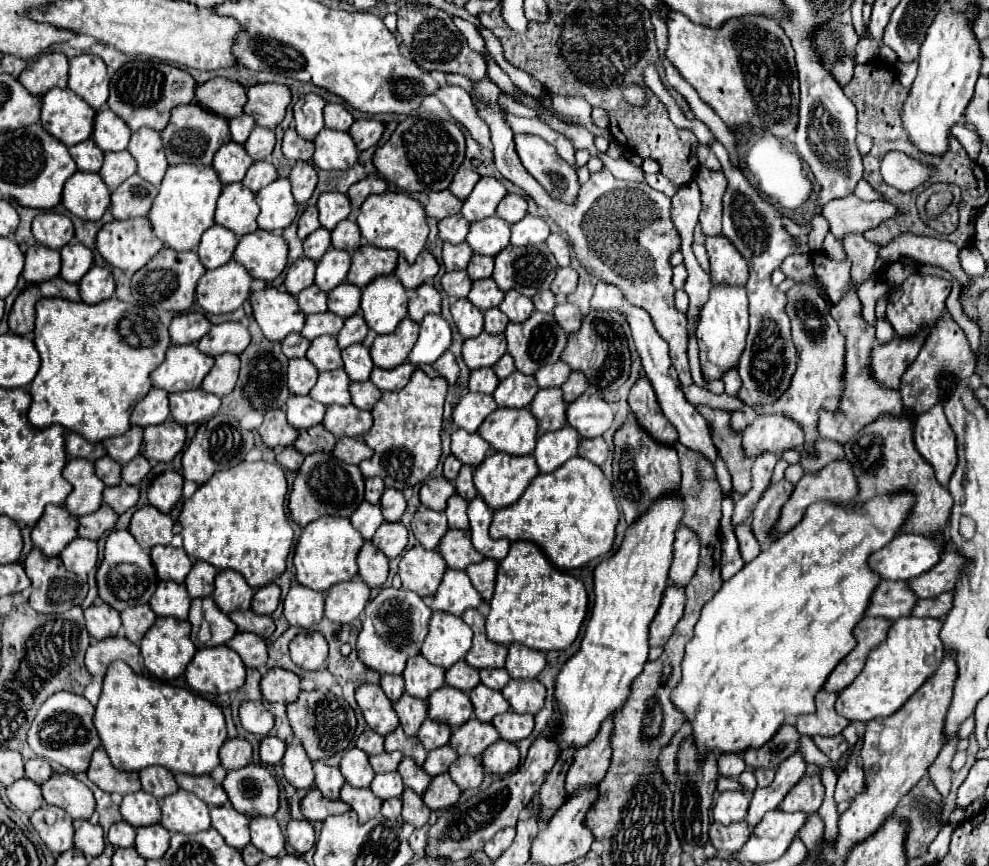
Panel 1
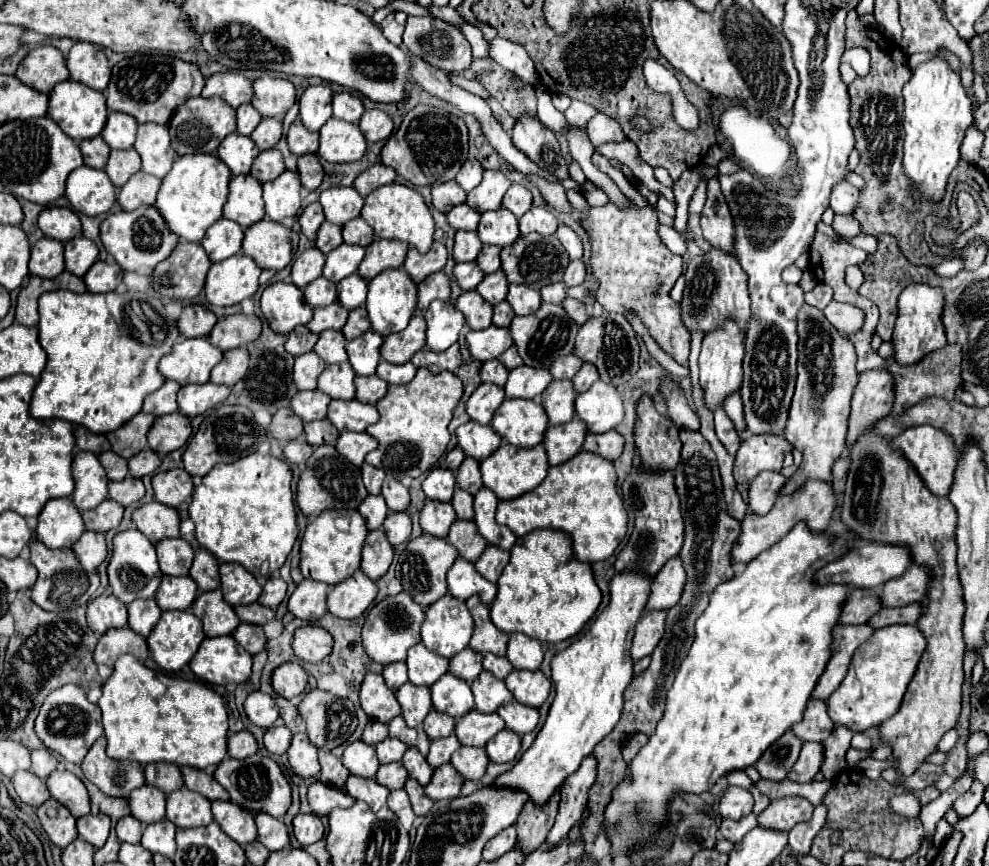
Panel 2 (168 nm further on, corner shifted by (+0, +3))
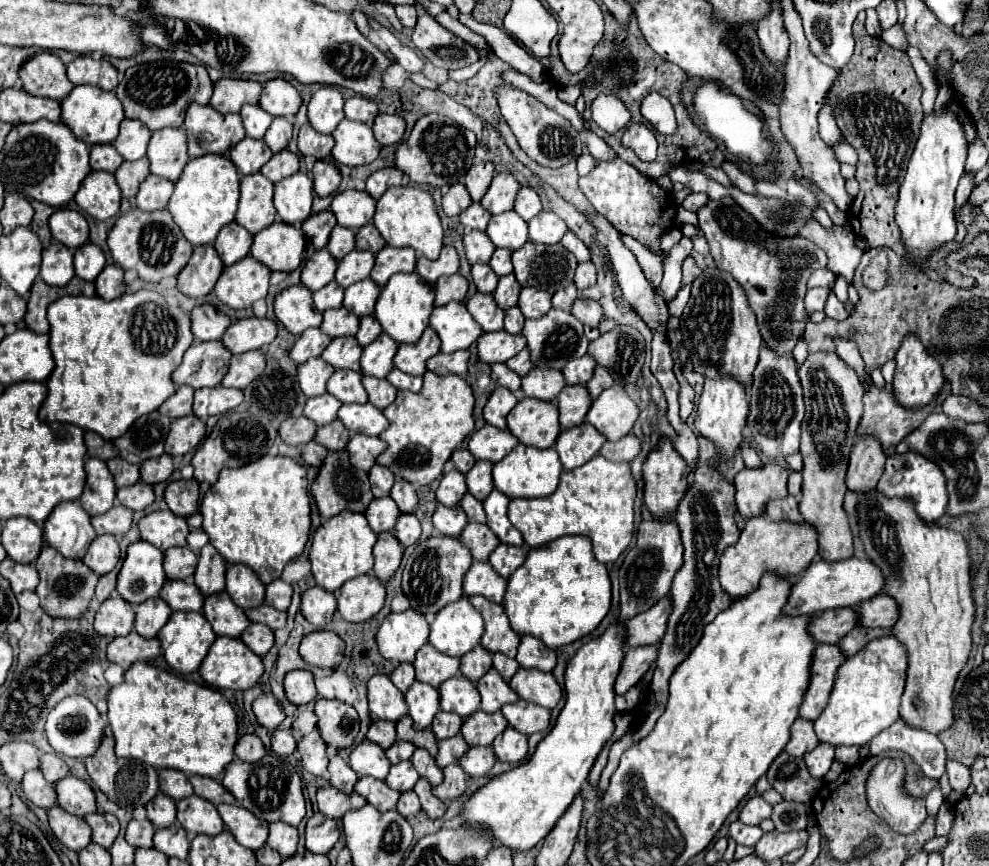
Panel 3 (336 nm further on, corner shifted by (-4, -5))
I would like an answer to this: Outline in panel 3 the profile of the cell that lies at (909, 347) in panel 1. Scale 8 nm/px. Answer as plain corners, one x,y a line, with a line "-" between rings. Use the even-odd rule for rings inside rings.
866,438
866,442
856,442
850,452
846,486
858,494
870,492
872,488
876,488
878,476
882,476
884,462
886,456
882,454
882,446
878,446
874,438

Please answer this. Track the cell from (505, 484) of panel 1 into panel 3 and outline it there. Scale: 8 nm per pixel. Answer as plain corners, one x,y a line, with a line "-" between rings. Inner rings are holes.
518,444
508,456
504,456
500,462
494,464
492,476
494,476
494,486
504,492
508,498
542,498
550,496
560,480
562,464
558,462
558,452
554,448
534,448
534,446
524,446

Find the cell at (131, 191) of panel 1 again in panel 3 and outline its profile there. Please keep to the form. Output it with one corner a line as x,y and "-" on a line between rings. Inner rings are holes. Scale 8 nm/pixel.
150,174
142,184
140,184
140,192
136,196
136,206
140,210
162,210
168,206
168,200
172,196
174,184
162,176
154,176

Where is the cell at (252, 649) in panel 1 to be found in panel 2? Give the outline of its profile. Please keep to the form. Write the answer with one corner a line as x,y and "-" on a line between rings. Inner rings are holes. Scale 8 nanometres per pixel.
240,624
234,632
232,632
234,640
248,652
248,654
258,654
264,650
266,638
260,626
254,624

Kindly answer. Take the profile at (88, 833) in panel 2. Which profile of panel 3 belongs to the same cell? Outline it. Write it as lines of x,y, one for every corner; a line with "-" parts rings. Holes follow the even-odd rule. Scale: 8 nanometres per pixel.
94,812
94,814
86,814
84,820
92,828
92,842
100,844
102,848
110,848
118,836
118,830
120,830
116,816

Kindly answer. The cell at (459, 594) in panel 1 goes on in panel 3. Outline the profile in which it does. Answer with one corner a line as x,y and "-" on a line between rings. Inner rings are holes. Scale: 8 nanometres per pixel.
474,562
464,576
464,594
482,594
492,602
502,602
506,592
506,578
502,578
490,562

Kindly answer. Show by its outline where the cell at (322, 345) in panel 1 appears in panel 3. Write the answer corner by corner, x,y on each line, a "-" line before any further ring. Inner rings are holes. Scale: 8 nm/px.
354,336
334,338
330,346
322,352
322,358
330,362
334,368
348,368
356,372
360,372
360,356
362,348

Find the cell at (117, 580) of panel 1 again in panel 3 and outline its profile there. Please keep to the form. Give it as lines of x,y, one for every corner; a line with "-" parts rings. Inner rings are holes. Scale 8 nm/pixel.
140,540
130,544
118,574
118,594
134,606
158,596
162,584
166,582
162,558
164,554
148,542

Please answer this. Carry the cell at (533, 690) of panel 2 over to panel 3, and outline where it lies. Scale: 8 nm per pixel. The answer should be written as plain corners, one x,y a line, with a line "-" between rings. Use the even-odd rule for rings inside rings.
520,668
510,680
510,688
528,702
544,708
554,708
562,698
562,688
552,672
540,672
536,668

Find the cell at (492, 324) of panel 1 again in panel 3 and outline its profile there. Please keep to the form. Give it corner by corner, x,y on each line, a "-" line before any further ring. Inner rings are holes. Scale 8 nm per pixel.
518,306
506,310
506,318
504,318
504,330
510,332
510,334
520,334
522,332
522,326
524,326
524,314

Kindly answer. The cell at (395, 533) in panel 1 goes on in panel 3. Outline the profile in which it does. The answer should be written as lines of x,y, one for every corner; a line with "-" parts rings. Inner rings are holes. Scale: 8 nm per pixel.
400,514
396,526
394,526
394,536
398,536
400,544
406,548
406,546
412,546
418,542
420,538
420,522
414,514

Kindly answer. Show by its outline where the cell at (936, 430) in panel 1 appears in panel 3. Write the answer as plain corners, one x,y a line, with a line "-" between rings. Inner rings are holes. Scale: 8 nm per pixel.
894,454
894,456
890,456
886,460
884,474
880,476
876,488
886,498
910,498
914,502
916,514
928,524
934,524
946,512
946,502
948,502
946,478
938,470
938,466
934,466
930,460
922,458
920,454

